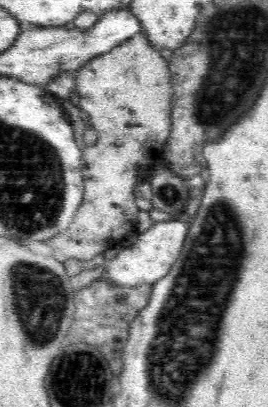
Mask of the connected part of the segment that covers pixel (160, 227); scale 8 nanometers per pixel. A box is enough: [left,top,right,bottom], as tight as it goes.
[102,217,188,288]

